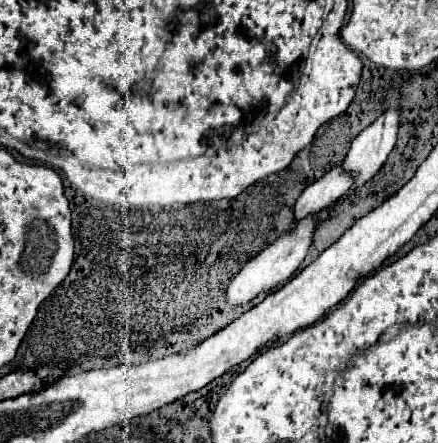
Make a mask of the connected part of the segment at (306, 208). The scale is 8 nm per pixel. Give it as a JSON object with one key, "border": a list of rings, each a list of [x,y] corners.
{"border":[[[340,165],[326,171],[326,175],[322,179],[308,185],[302,191],[302,195],[298,197],[298,201],[294,205],[294,223],[302,221],[304,217],[308,217],[312,213],[326,209],[332,201],[340,199],[340,195],[346,193],[350,185],[352,185],[352,177],[348,177],[348,173],[344,173]]]}

